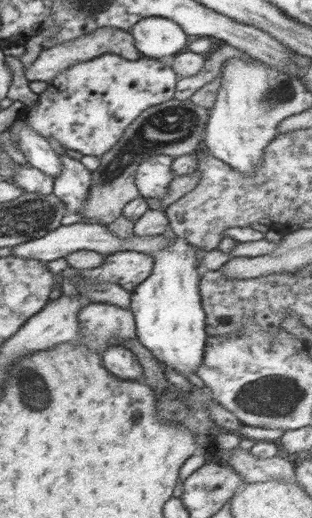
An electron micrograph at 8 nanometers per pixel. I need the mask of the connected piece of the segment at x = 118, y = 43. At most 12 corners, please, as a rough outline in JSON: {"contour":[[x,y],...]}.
{"contour":[[102,28],[42,50],[24,71],[49,84],[104,54],[144,58],[128,30]]}

